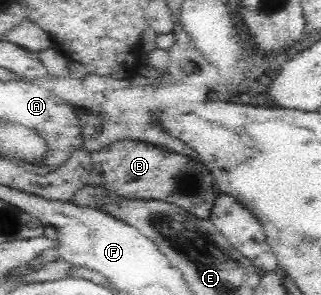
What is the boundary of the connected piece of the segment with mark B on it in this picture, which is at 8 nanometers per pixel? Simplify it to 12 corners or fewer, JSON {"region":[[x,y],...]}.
{"region":[[123,139],[90,183],[208,220],[220,192],[199,160]]}

